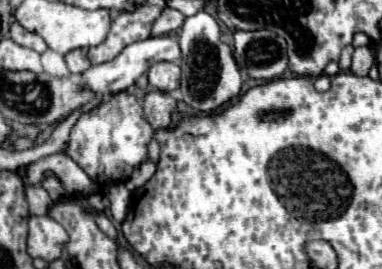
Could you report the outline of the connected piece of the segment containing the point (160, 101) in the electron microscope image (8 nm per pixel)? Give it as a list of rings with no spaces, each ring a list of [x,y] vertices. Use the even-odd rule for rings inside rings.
[[[162,90],[146,92],[142,106],[144,106],[144,118],[154,132],[172,126],[172,114],[176,112],[176,98],[172,94]]]

